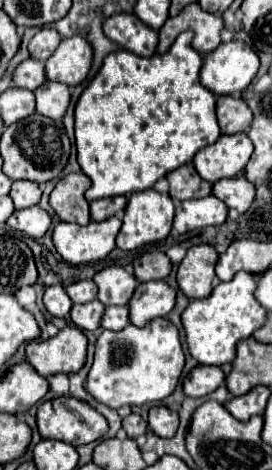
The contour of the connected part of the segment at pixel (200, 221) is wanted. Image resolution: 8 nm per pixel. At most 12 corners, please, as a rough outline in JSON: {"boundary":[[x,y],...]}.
{"boundary":[[216,196],[176,206],[174,230],[218,226],[228,208]]}

